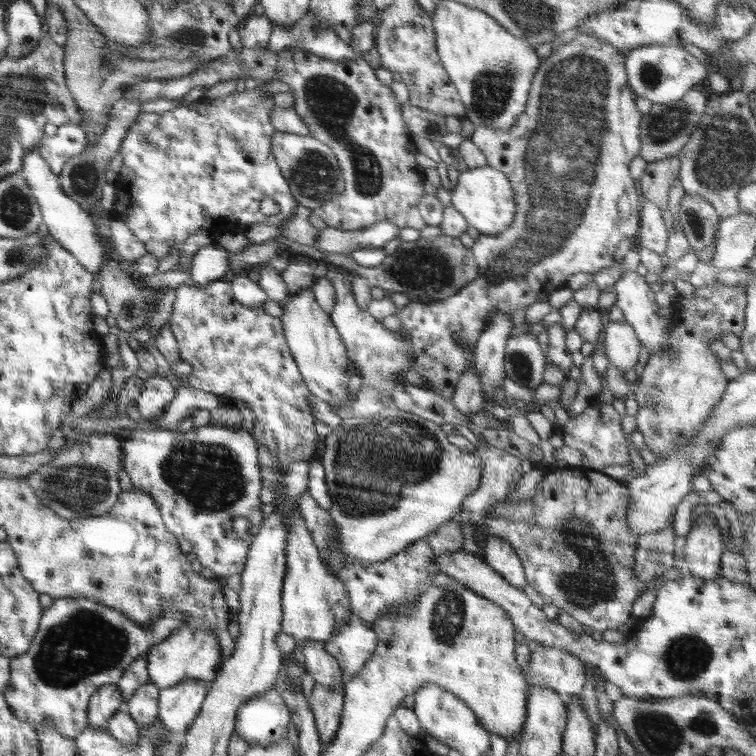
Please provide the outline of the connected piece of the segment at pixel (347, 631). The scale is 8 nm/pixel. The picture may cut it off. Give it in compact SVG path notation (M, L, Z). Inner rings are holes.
M350 615L332 638L324 642L324 650L331 654L343 670L345 679L356 676L363 664L379 646L379 638L371 625Z

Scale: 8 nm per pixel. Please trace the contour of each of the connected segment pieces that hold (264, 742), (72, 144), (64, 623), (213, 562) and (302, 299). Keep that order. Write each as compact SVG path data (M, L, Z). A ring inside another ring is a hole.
M274 688L246 701L236 713L235 733L248 747L278 745L289 735L291 712Z
M68 123L60 125L53 136L44 134L37 151L48 163L50 170L59 176L70 157L77 156L85 150L86 141L85 130L79 125Z
M55 598L48 608L43 609L39 622L39 631L35 634L30 648L28 648L24 654L20 654L20 656L10 659L11 673L8 679L8 684L2 693L5 696L6 702L8 703L12 714L18 718L18 720L30 723L31 725L35 726L35 728L38 728L39 726L47 726L48 728L52 727L54 730L60 732L60 734L75 739L86 727L88 727L87 710L90 697L97 690L100 690L100 688L102 688L102 686L105 684L118 682L118 680L122 678L124 671L128 668L128 666L130 666L130 664L132 664L132 662L141 656L145 656L151 649L151 646L156 644L159 645L172 631L186 624L186 610L183 606L183 602L167 602L167 604L163 606L163 613L161 614L161 617L154 624L142 627L133 620L130 620L127 616L124 616L123 613L118 612L109 606L100 604L99 602L88 600L87 598Z
M208 424L206 426L200 426L198 428L192 428L188 432L182 433L181 431L168 431L168 430L156 430L149 436L134 436L122 438L122 451L123 451L123 462L122 468L126 470L130 480L132 482L132 488L138 489L146 494L149 494L157 507L160 509L161 517L165 527L177 538L186 538L190 545L192 545L191 556L196 558L203 567L210 568L215 574L216 578L223 578L226 580L229 576L239 575L245 567L247 554L249 552L252 539L256 536L256 533L260 530L263 521L263 512L261 506L263 502L260 498L260 491L263 487L261 481L260 467L259 467L259 454L257 453L257 444L254 437L246 429L240 427L228 428L225 426L214 426ZM235 516L244 516L250 521L250 532L244 538L238 538L232 528L232 521Z
M313 285L290 296L282 309L280 320L285 340L308 390L328 405L342 406L342 403L348 401L350 389L346 371L349 365L348 355L330 316L318 307L314 299Z

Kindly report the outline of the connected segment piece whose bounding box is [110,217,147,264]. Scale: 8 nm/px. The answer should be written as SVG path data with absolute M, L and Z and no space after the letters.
M112 217L110 221L111 244L126 264L132 264L146 253L145 243L138 240L135 234L121 220Z

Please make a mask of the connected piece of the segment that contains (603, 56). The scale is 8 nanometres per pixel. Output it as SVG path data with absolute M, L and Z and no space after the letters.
M579 27L574 28L572 32L566 36L565 41L559 44L560 47L554 51L544 63L540 64L536 76L534 76L529 97L524 109L516 119L516 124L512 128L504 130L494 130L493 128L475 127L474 133L469 138L484 154L487 165L503 172L508 176L512 190L514 191L514 202L516 203L516 212L514 220L506 230L496 235L480 235L475 239L471 251L477 261L479 268L479 276L474 281L464 286L457 294L442 301L432 301L430 303L422 303L412 301L404 308L398 308L398 312L394 314L400 320L400 333L404 335L404 339L410 343L411 369L418 372L420 376L426 378L423 387L438 396L442 396L446 401L451 401L455 391L455 386L460 380L460 375L471 366L471 353L475 348L476 342L482 331L486 329L486 323L489 322L490 313L492 311L504 311L508 315L514 314L518 309L527 309L536 302L544 302L549 300L549 296L559 289L564 289L570 281L570 277L576 273L592 273L595 274L602 268L608 268L614 265L614 252L618 248L618 244L626 238L637 237L641 225L641 205L642 196L638 191L638 183L630 176L630 161L639 155L641 149L640 142L640 123L643 113L641 113L635 103L637 94L630 88L624 69L625 55L622 54L615 46L608 44L593 34L593 32L583 32Z

